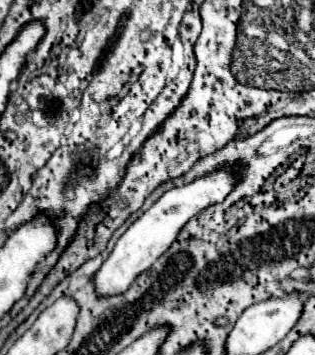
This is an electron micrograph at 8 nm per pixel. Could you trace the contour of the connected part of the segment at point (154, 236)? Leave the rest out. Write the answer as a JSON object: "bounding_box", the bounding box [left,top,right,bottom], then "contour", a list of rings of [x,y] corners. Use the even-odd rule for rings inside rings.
{"bounding_box":[95,161,241,295],"contour":[[[241,161],[235,165],[221,165],[219,169],[197,177],[195,181],[183,185],[183,187],[173,187],[165,191],[117,241],[115,249],[107,257],[107,261],[101,265],[101,269],[95,275],[95,287],[97,293],[101,295],[119,295],[121,291],[129,289],[129,283],[137,277],[137,273],[145,271],[145,267],[151,267],[177,239],[179,231],[185,227],[189,219],[199,215],[211,205],[217,205],[225,201],[225,197],[235,189],[237,183],[241,183]]]}

